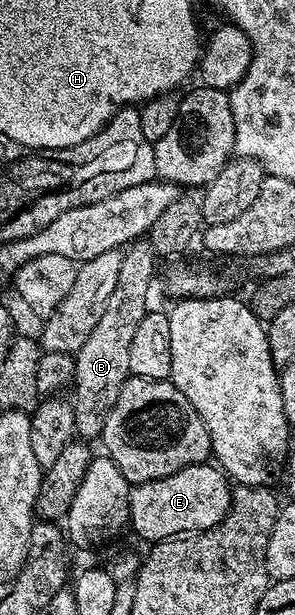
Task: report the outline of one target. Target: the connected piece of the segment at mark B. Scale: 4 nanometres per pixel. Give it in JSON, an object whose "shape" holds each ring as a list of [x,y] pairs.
{"shape":[[[135,241],[127,246],[122,259],[122,269],[118,269],[118,285],[106,301],[106,313],[94,325],[94,333],[86,337],[86,345],[75,352],[76,377],[76,435],[81,440],[99,440],[104,434],[106,417],[122,393],[122,385],[130,377],[130,344],[134,342],[134,333],[148,316],[148,278],[156,271],[158,256],[148,241]]]}

